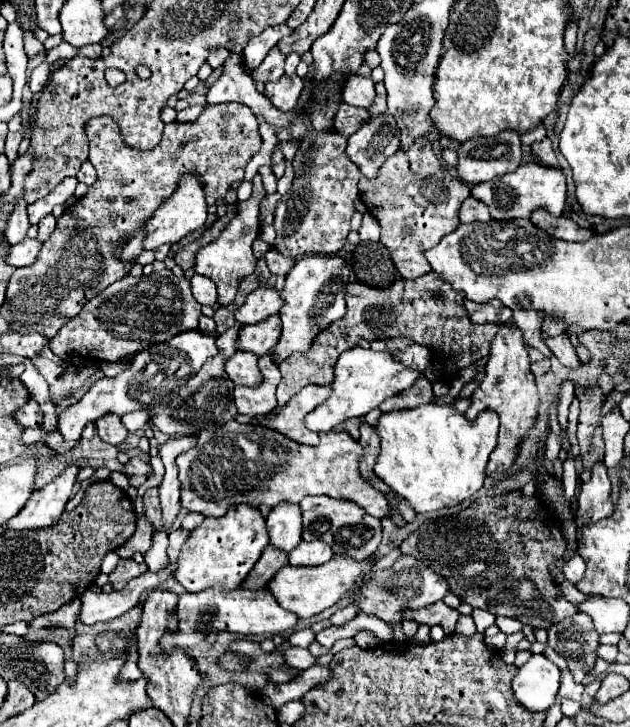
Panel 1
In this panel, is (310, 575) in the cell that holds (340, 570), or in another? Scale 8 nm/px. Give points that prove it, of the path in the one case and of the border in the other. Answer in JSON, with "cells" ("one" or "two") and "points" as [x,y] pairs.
{"cells":"one","points":[[325,578]]}

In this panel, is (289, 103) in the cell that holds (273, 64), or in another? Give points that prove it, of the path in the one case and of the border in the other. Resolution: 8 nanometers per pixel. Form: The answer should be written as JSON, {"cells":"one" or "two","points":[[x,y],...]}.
{"cells":"two","points":[[264,83],[276,82],[285,74]]}

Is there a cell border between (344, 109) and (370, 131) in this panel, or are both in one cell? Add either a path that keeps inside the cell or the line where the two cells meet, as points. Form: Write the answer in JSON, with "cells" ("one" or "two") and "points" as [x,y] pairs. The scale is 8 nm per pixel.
{"cells":"two","points":[[348,137],[355,134],[355,132],[359,130],[359,128],[365,122],[370,121],[370,117]]}

